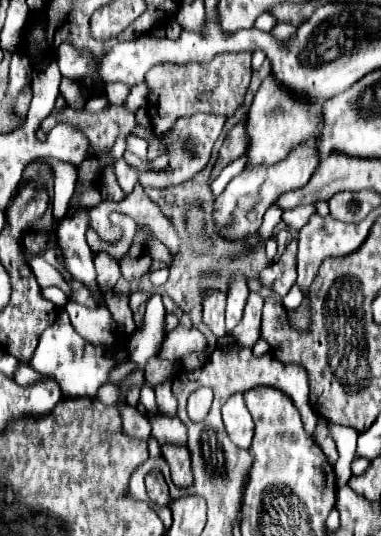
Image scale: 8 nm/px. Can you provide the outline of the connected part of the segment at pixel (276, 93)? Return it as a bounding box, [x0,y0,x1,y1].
[245,75,321,167]

